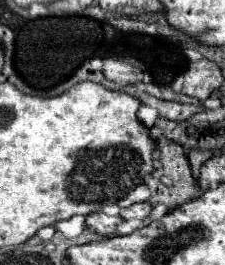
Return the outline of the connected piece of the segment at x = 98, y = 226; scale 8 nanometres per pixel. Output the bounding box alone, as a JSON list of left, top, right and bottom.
[86,213,122,235]

